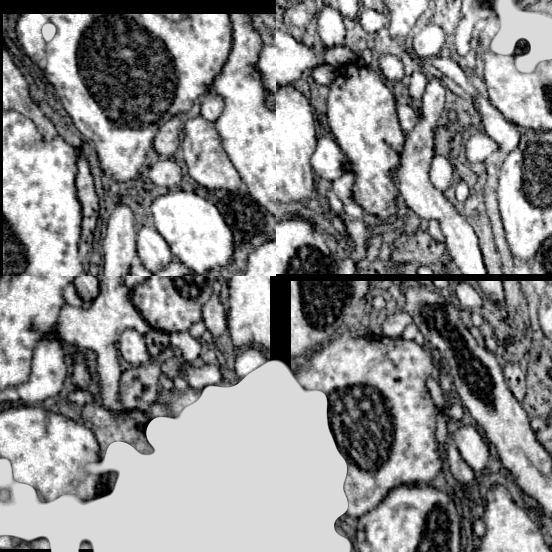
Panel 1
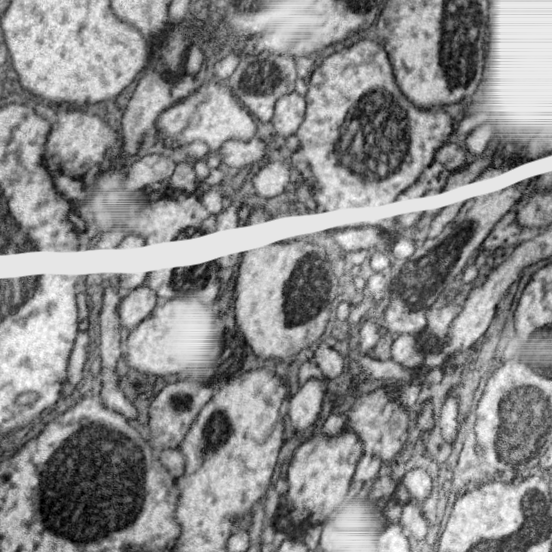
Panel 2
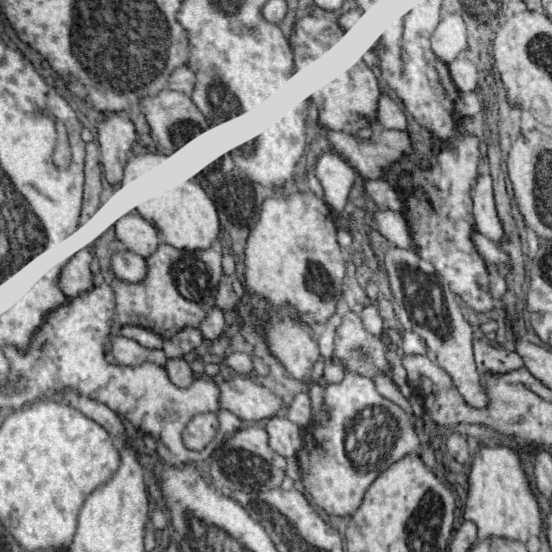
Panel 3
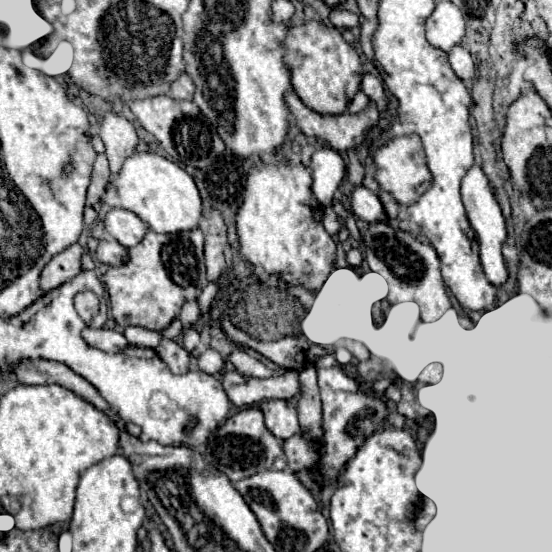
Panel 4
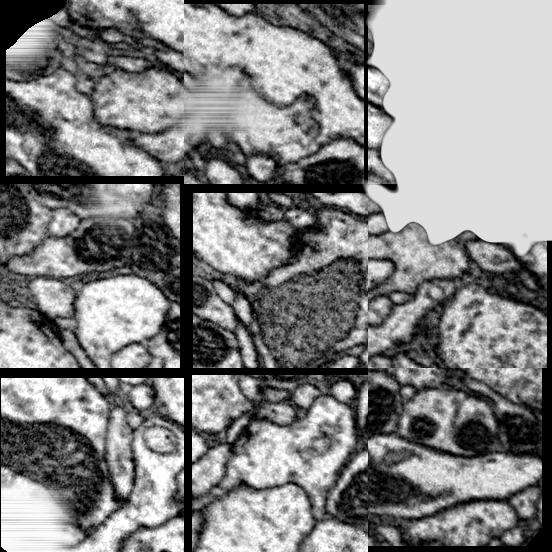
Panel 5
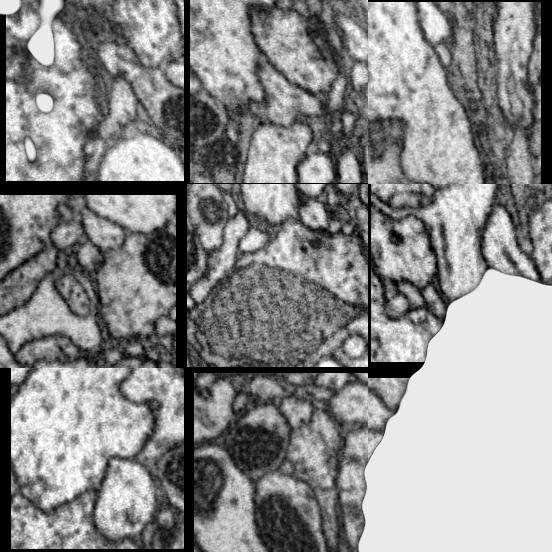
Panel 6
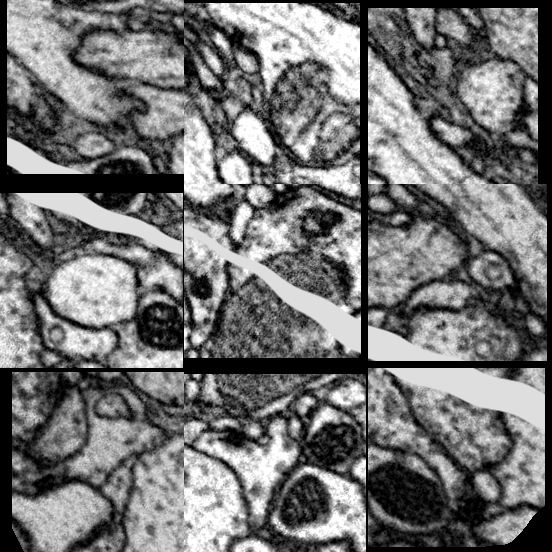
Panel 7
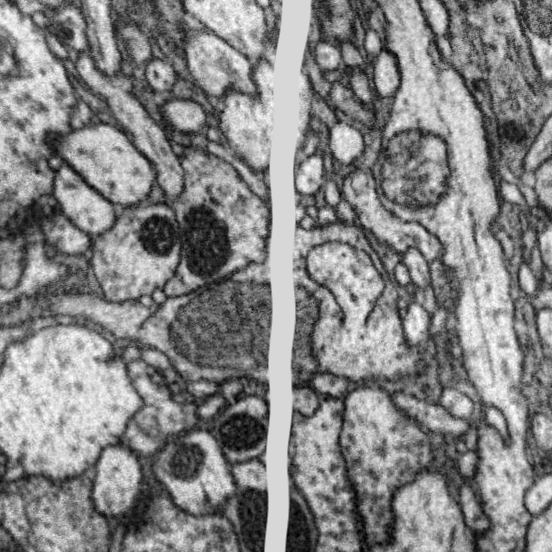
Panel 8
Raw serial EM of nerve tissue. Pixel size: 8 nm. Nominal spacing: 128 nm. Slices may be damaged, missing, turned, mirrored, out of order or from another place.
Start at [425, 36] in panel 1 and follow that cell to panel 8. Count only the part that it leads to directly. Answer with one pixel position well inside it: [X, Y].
[437, 16]

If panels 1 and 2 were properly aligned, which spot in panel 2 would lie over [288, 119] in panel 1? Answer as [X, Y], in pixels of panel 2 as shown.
[263, 446]

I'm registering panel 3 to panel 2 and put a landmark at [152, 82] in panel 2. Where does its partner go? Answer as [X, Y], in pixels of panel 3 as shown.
[131, 449]

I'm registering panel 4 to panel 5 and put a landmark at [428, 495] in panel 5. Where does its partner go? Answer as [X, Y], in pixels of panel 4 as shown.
[216, 547]

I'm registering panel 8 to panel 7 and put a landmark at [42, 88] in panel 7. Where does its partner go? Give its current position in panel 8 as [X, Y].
[153, 1]

